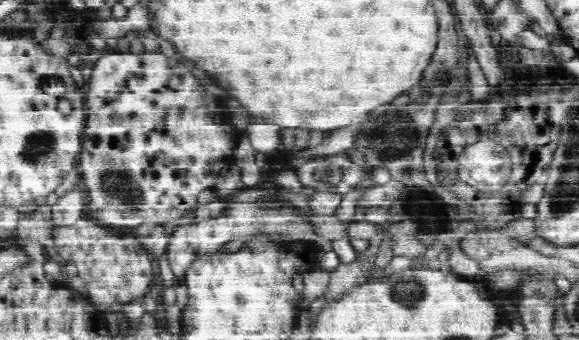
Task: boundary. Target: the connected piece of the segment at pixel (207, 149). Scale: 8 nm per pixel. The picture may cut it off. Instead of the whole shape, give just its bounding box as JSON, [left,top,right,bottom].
[77,48,237,232]

